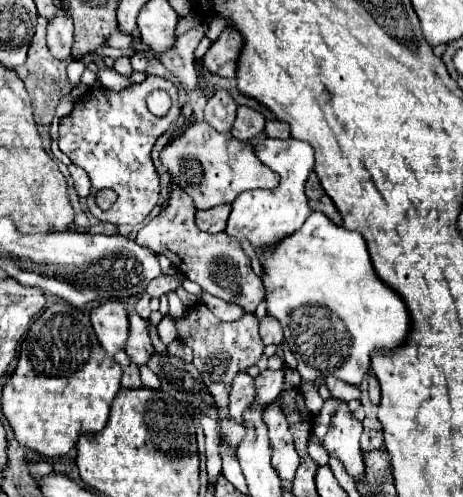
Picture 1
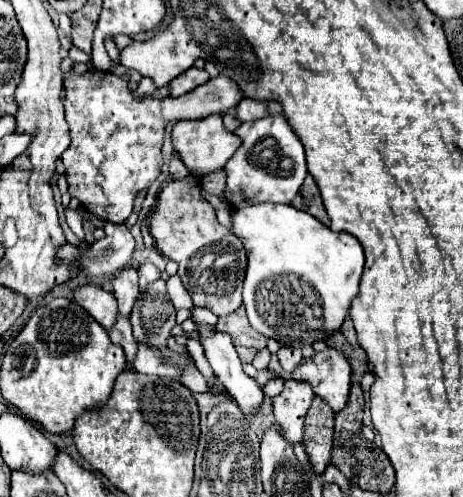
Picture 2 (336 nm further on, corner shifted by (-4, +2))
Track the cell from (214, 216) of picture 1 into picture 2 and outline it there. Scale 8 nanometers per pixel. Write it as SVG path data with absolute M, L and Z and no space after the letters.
M220 170L220 172L212 172L212 176L202 176L202 180L200 180L202 190L208 192L208 194L214 194L214 196L222 196L222 192L224 192L224 184L226 184L224 170Z

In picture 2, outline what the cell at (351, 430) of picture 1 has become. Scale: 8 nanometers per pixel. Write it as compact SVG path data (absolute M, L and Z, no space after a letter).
M328 348L326 352L316 352L310 360L302 360L292 378L308 382L314 388L314 394L320 396L336 414L344 410L350 394L352 368L338 350Z

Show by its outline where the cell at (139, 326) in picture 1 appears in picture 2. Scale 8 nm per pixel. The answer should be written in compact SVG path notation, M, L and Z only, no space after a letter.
M126 268L118 278L112 280L112 288L114 288L114 296L118 300L120 316L130 318L132 306L140 294L138 292L138 272L134 268Z

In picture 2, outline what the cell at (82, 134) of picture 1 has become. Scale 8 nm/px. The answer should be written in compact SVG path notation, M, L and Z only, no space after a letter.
M96 68L86 70L82 76L72 76L68 72L64 86L66 122L70 124L72 138L70 146L62 154L70 186L68 192L72 198L78 198L90 214L116 224L130 216L136 194L160 176L160 150L168 122L204 120L212 114L226 114L242 100L242 92L238 92L236 82L226 76L216 76L178 98L134 98L122 78Z

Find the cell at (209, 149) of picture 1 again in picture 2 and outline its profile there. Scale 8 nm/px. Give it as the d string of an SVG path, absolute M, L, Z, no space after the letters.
M208 116L208 120L182 120L172 130L172 142L182 162L192 174L206 176L210 172L218 172L226 166L226 162L240 148L240 138L234 132L228 132L222 124L222 116Z

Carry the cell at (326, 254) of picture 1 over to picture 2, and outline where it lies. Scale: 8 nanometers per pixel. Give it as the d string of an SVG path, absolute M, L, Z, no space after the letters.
M256 204L230 212L234 222L232 232L242 238L248 252L244 308L250 324L266 338L274 338L288 348L300 348L304 344L312 346L316 340L326 340L342 332L348 310L358 298L358 284L364 268L364 250L358 238L348 232L334 232L318 218L296 210L294 206Z

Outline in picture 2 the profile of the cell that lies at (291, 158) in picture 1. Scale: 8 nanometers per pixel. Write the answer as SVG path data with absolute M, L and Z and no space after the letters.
M266 116L256 122L244 122L236 130L236 134L242 138L242 146L236 150L232 160L226 164L226 190L224 200L232 208L244 208L264 202L274 204L290 204L304 178L308 176L306 168L306 156L304 146L300 138L294 134L290 124L284 116Z

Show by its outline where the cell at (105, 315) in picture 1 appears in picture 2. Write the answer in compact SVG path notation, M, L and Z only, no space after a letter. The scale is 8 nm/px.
M86 284L74 290L74 300L88 312L92 318L104 326L106 330L112 330L118 316L118 302L112 292L104 290L96 284Z

